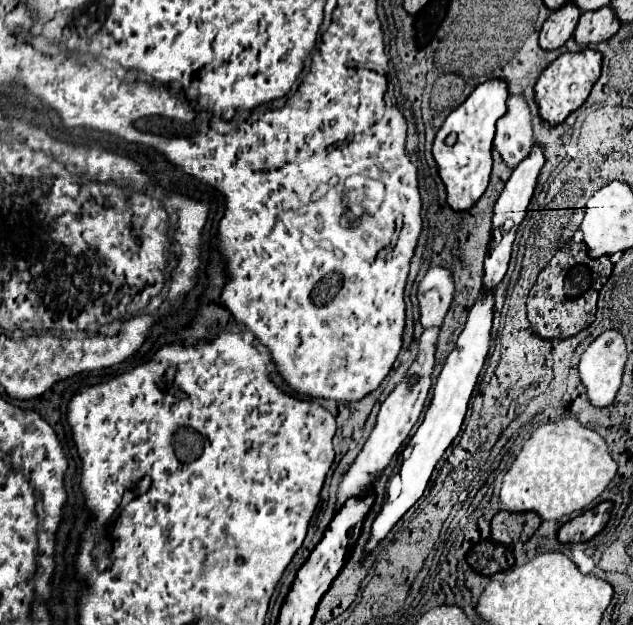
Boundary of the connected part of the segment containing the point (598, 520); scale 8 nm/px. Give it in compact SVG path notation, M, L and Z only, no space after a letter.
M611 502L595 504L593 508L585 510L577 518L573 518L561 526L559 542L587 542L587 540L591 540L595 534L599 534L605 528L605 524L609 520L609 512L611 512Z

